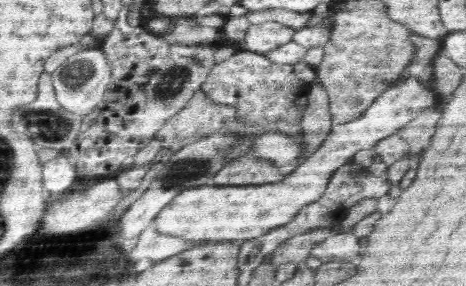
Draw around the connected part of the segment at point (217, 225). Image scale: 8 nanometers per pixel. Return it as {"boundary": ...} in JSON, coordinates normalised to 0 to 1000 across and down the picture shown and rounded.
{"boundary":[[[893,266],[878,269],[850,301],[837,301],[764,420],[717,434],[700,490],[670,545],[639,563],[631,584],[616,594],[614,629],[532,650],[397,657],[335,752],[335,804],[343,818],[382,825],[408,846],[521,846],[554,832],[609,783],[622,783],[650,720],[691,685],[712,605],[755,559],[768,524],[798,521],[813,490],[850,465],[880,420],[888,420],[906,378],[927,378],[936,364],[936,322],[927,308],[912,308]]]}

